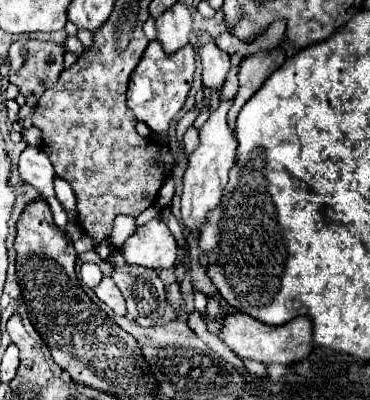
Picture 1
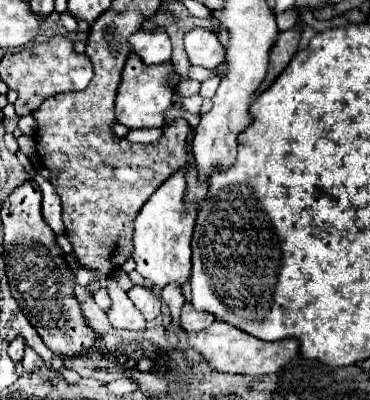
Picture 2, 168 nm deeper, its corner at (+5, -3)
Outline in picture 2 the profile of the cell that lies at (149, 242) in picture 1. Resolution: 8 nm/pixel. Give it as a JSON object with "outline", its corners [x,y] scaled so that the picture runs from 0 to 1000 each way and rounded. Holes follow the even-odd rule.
{"outline":[[[476,428],[449,448],[427,478],[389,508],[384,528],[362,553],[362,653],[368,678],[422,718],[454,708],[497,713],[514,703],[514,598],[530,553],[530,508],[497,508],[503,448],[492,428]]]}

